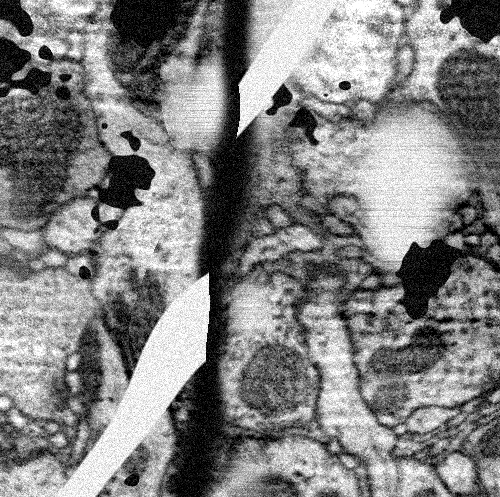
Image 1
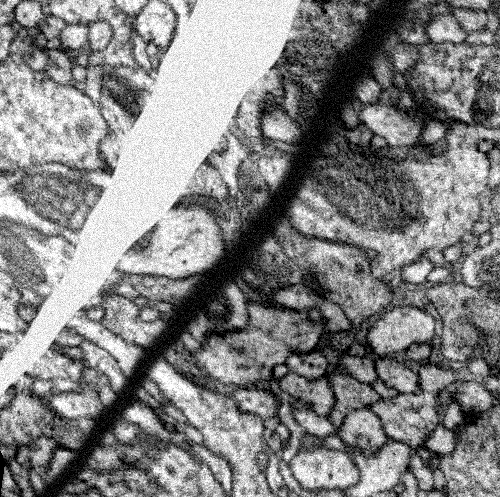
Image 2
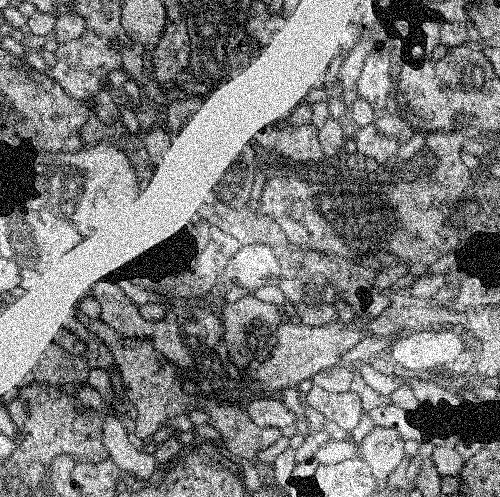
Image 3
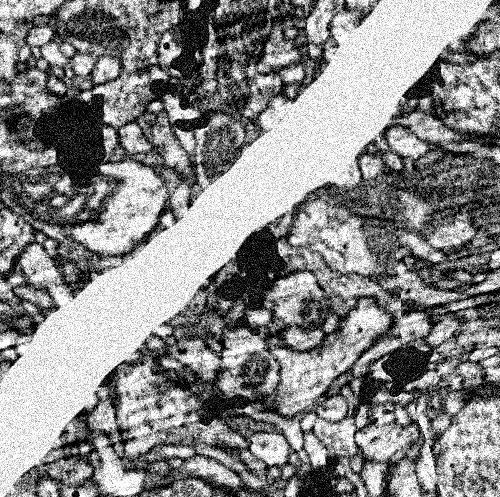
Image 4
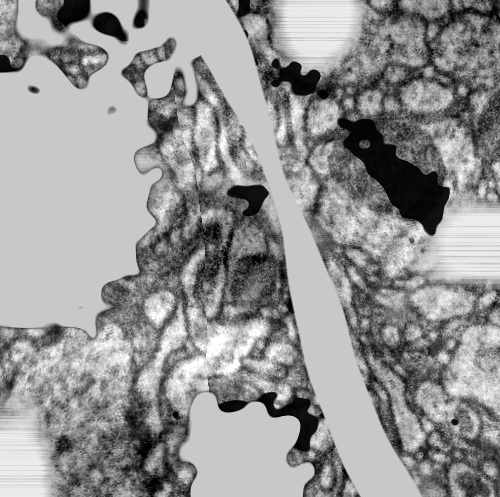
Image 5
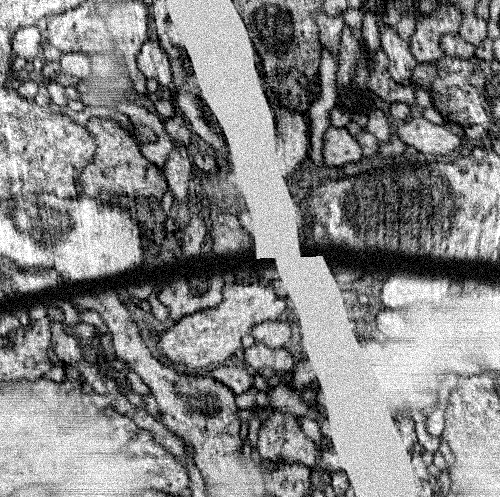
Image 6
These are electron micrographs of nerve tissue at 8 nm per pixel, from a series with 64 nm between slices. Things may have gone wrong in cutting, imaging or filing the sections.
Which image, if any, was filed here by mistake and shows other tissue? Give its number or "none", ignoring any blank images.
1

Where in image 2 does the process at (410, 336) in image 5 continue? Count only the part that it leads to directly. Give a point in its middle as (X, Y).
(418, 352)

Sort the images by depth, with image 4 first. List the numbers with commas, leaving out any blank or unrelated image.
4, 3, 2, 6, 5

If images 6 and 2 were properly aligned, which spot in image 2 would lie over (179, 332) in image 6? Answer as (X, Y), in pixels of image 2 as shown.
(202, 348)

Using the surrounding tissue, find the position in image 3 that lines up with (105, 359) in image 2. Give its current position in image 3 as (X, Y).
(109, 356)

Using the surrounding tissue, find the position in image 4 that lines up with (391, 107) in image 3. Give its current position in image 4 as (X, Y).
(425, 103)

